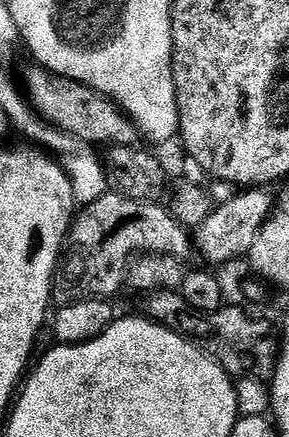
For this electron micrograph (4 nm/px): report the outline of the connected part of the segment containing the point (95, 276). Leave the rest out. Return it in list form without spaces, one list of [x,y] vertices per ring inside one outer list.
[[[107,191],[73,217],[54,270],[52,292],[59,305],[114,298],[118,291],[123,291],[131,260],[143,254],[186,258],[189,252],[191,233],[161,203],[129,200]]]

